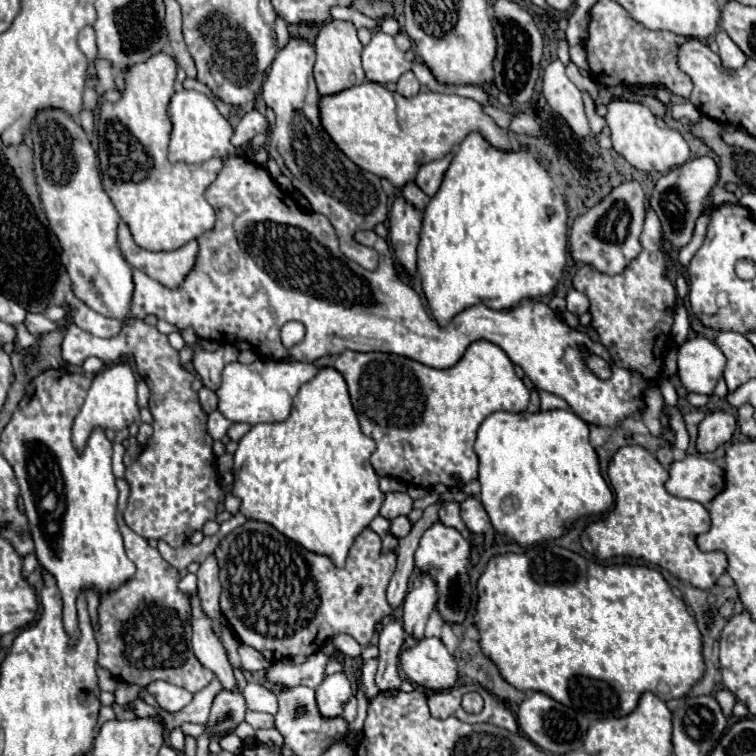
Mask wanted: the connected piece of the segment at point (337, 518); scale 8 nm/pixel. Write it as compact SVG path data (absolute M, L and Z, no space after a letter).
M324 367L312 381L298 389L292 413L286 421L258 423L240 439L234 453L232 493L242 499L240 513L248 519L266 521L304 549L328 555L338 567L344 567L348 549L356 535L370 525L384 503L384 493L378 487L378 475L370 463L374 449L374 439L360 431L344 377L334 367Z

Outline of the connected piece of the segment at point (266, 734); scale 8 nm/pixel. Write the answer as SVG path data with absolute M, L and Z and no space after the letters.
M258 729L256 731L256 739L258 741L274 741L276 745L280 745L282 743L282 735L280 735L280 731L278 729Z

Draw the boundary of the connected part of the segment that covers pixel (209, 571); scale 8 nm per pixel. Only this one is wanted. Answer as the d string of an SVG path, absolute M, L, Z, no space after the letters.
M210 555L198 569L198 595L202 601L202 609L208 617L222 621L222 613L220 613L220 579L218 579L218 563L216 557Z

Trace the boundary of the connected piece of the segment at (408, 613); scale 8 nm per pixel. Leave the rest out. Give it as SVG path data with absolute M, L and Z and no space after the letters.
M422 571L422 581L418 587L412 587L404 599L404 631L414 635L416 639L424 637L424 625L428 615L436 607L436 583L432 583L432 575Z

